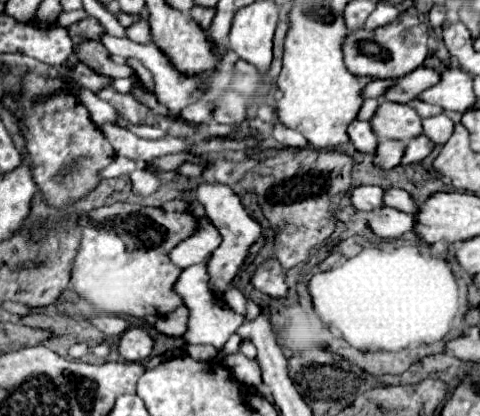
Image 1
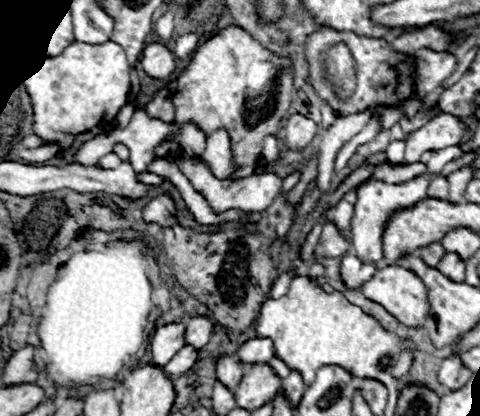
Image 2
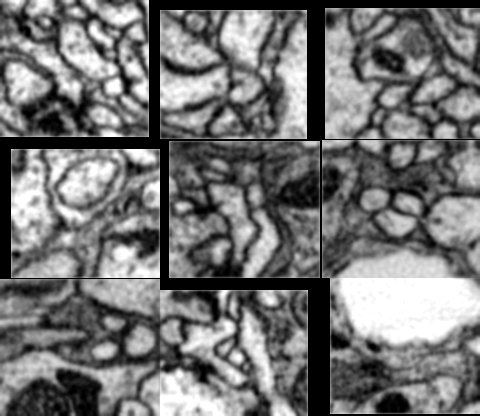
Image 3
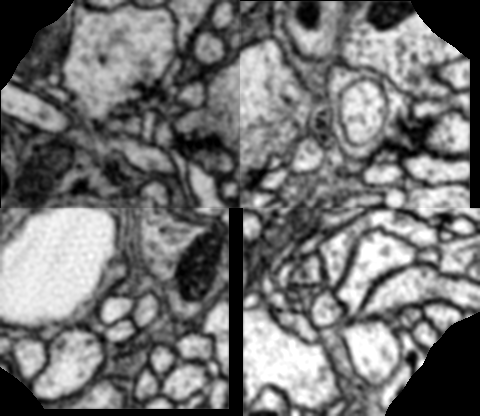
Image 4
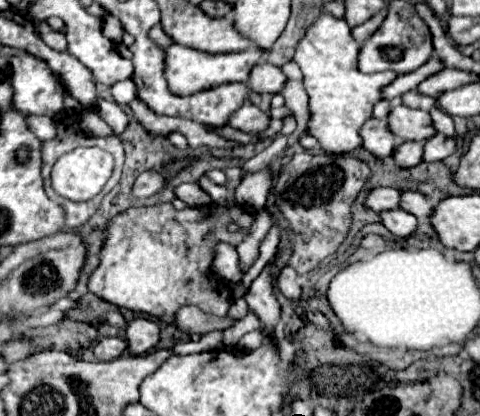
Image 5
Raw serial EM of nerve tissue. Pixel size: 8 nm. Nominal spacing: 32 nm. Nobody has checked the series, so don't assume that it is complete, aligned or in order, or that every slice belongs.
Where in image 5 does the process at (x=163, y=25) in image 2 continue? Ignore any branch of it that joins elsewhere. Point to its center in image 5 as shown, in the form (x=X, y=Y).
(x=54, y=399)

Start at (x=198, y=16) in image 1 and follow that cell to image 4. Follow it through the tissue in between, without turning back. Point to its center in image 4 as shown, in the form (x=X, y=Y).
(x=407, y=316)

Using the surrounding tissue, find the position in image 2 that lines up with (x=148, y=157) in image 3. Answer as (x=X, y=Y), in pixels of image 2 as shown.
(x=336, y=137)

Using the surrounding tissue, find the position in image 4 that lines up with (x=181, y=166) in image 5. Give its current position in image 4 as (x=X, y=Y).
(x=300, y=192)

